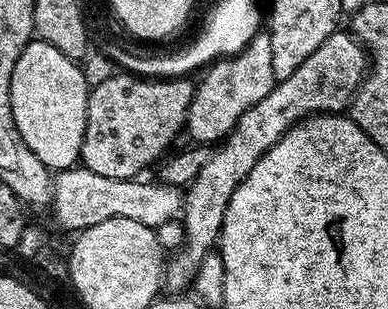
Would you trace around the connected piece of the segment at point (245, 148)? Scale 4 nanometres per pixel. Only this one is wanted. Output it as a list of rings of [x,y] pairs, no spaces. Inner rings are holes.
[[[333,33],[325,44],[321,44],[321,48],[317,48],[317,52],[313,52],[313,56],[309,56],[309,60],[303,61],[289,76],[278,79],[273,92],[257,100],[257,104],[253,104],[253,108],[249,108],[249,112],[245,112],[245,116],[233,124],[227,137],[212,149],[205,168],[197,172],[183,194],[181,221],[185,240],[183,249],[174,251],[165,266],[165,286],[171,289],[168,291],[183,292],[186,286],[188,289],[194,283],[201,260],[205,260],[205,256],[219,241],[225,208],[229,208],[229,200],[237,184],[241,184],[241,180],[253,172],[253,164],[257,164],[263,153],[273,148],[273,144],[277,144],[277,140],[281,140],[281,136],[285,136],[285,132],[295,123],[310,118],[312,114],[346,111],[351,105],[351,97],[363,83],[368,65],[367,52],[354,34]]]

